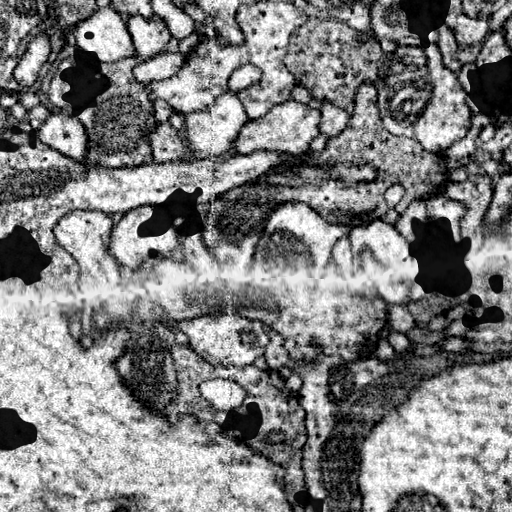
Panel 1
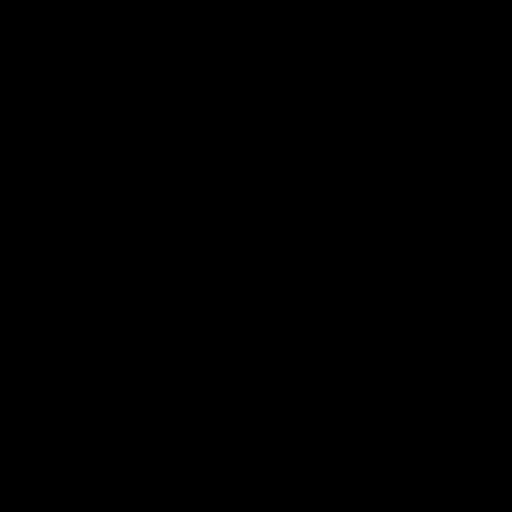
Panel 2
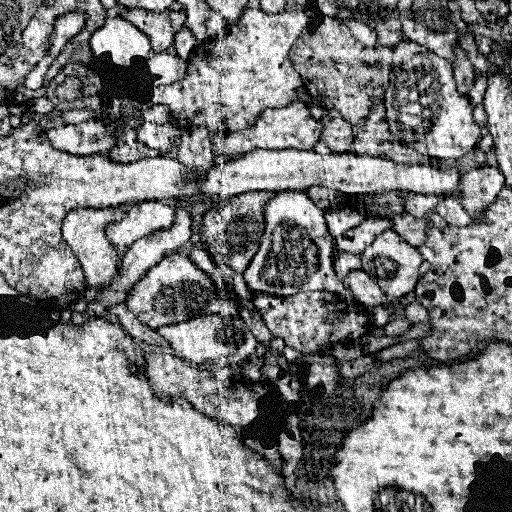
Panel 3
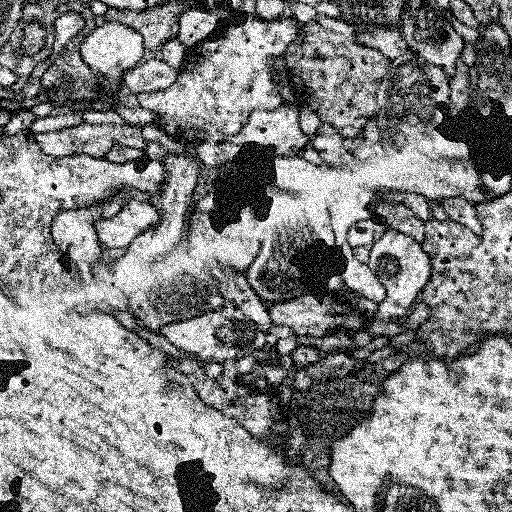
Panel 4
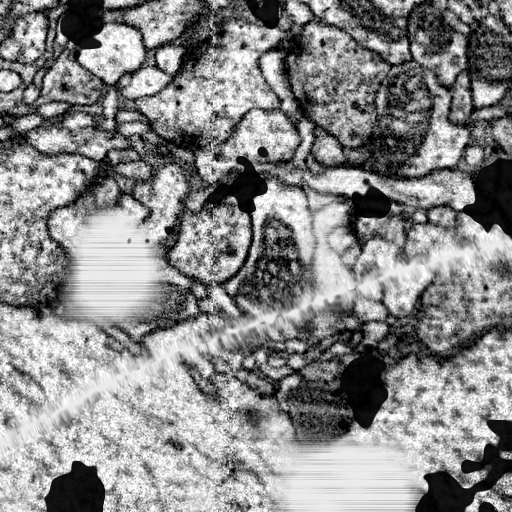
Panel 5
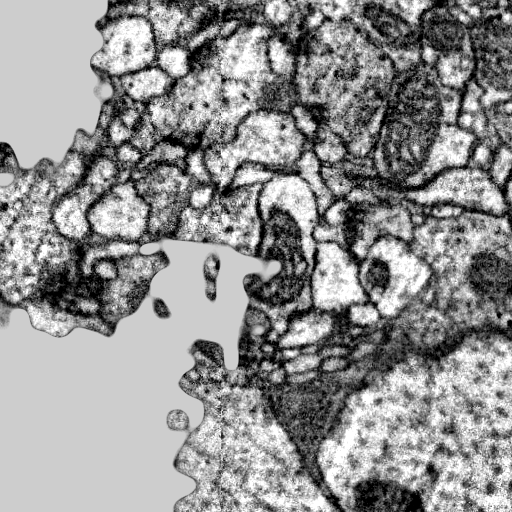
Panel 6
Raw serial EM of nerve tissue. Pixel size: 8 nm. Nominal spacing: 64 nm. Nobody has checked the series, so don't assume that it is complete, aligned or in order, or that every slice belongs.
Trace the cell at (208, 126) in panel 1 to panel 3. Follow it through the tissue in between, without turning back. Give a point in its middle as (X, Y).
(197, 147)

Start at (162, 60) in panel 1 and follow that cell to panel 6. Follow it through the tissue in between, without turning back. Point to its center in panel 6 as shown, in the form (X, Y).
(141, 86)

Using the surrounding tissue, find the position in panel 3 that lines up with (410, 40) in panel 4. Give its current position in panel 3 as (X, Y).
(417, 37)

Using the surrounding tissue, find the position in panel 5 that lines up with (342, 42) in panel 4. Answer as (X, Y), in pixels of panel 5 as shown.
(341, 42)

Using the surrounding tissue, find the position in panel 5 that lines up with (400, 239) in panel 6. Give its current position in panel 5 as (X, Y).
(392, 243)

